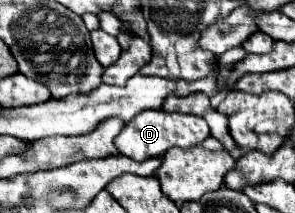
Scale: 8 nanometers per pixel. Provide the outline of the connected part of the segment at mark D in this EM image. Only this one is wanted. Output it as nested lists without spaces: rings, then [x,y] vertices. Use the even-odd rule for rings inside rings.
[[[143,111],[133,117],[131,123],[123,127],[119,137],[115,137],[115,147],[121,155],[131,157],[133,161],[145,161],[147,157],[161,157],[171,147],[195,147],[201,145],[209,137],[209,125],[203,117],[183,115],[183,113],[167,113],[167,111]]]

